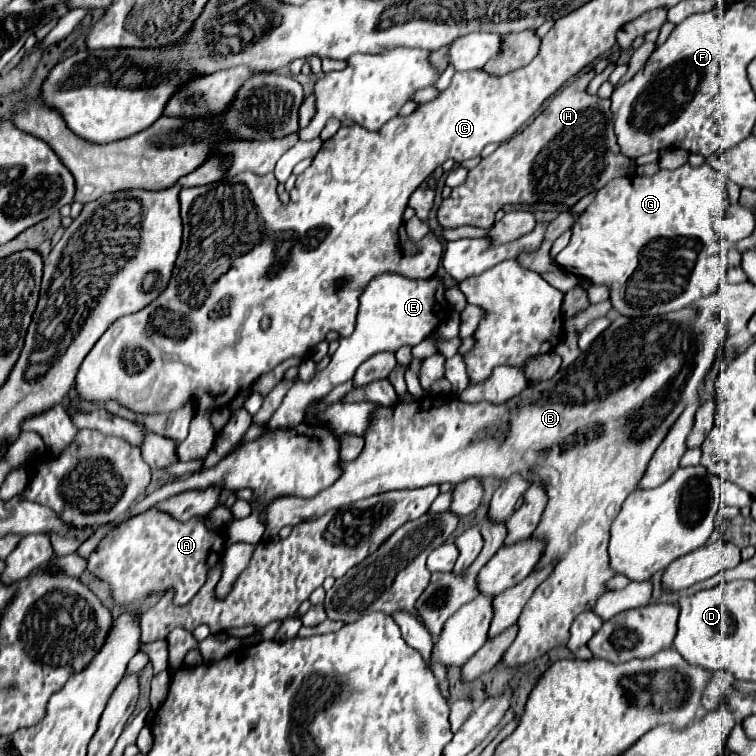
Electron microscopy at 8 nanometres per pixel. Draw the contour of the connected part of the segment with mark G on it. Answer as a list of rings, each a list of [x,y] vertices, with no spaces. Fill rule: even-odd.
[[[683,165],[675,171],[669,171],[669,169],[661,169],[659,173],[651,175],[651,177],[639,177],[639,175],[631,175],[631,177],[617,177],[613,179],[611,183],[607,183],[603,189],[599,189],[595,201],[583,211],[579,223],[573,227],[573,235],[571,235],[571,241],[569,245],[555,257],[555,261],[569,273],[573,275],[579,275],[579,277],[585,277],[585,279],[591,279],[595,285],[607,285],[611,289],[611,305],[613,309],[617,309],[621,315],[627,315],[627,317],[643,317],[643,315],[663,315],[663,313],[669,313],[669,311],[677,311],[677,309],[683,309],[687,305],[691,305],[693,301],[705,297],[705,295],[711,295],[717,291],[719,287],[719,281],[721,281],[721,267],[719,267],[719,261],[721,261],[721,255],[725,253],[725,241],[721,245],[721,239],[723,233],[719,233],[719,227],[721,227],[721,221],[723,221],[723,215],[725,211],[731,207],[729,202],[728,193],[726,190],[727,179],[723,175],[719,175],[715,169],[711,169],[709,165],[701,165],[701,167],[691,167],[691,165]]]

